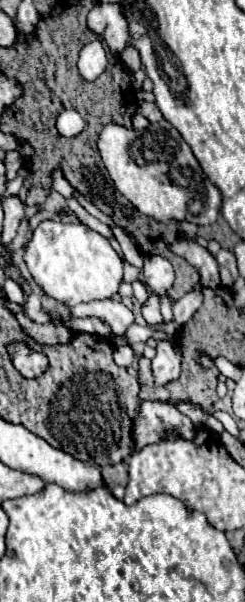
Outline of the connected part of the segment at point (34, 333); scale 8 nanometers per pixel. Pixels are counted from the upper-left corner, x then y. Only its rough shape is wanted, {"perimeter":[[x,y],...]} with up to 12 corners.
{"perimeter":[[23,311],[17,321],[41,345],[69,343],[73,333],[53,323],[33,323]]}

